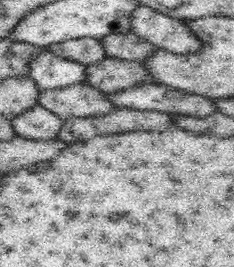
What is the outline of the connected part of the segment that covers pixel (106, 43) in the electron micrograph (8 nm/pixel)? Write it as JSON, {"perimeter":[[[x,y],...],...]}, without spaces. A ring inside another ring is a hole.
{"perimeter":[[[119,33],[108,34],[100,38],[106,57],[124,58],[141,62],[146,56],[157,50],[155,46],[135,34]]]}

